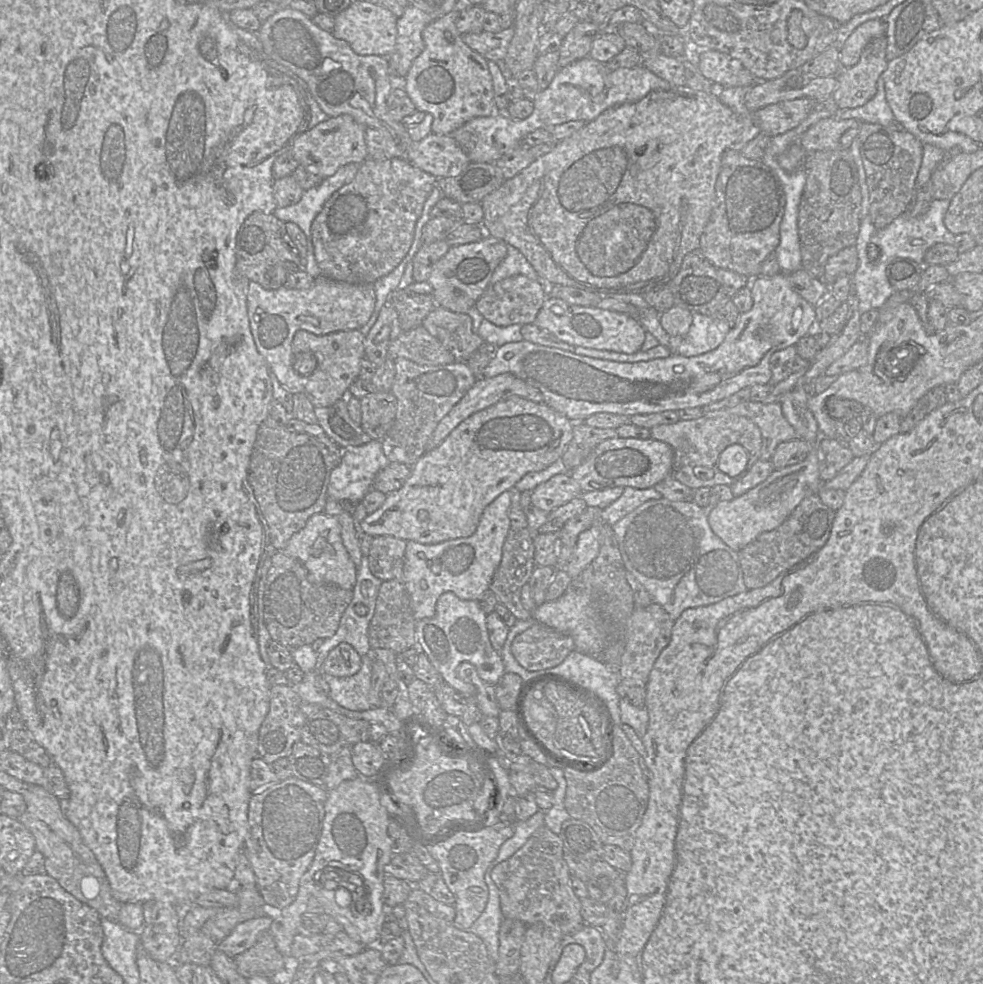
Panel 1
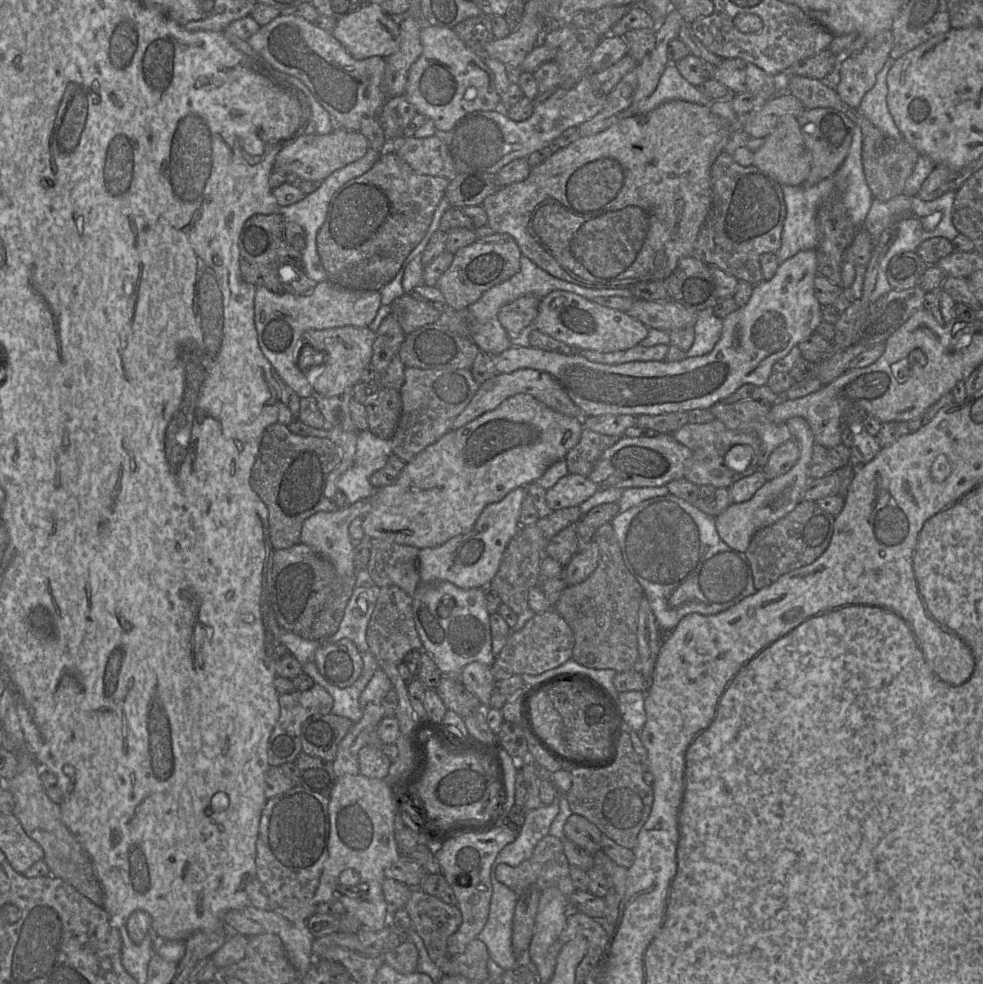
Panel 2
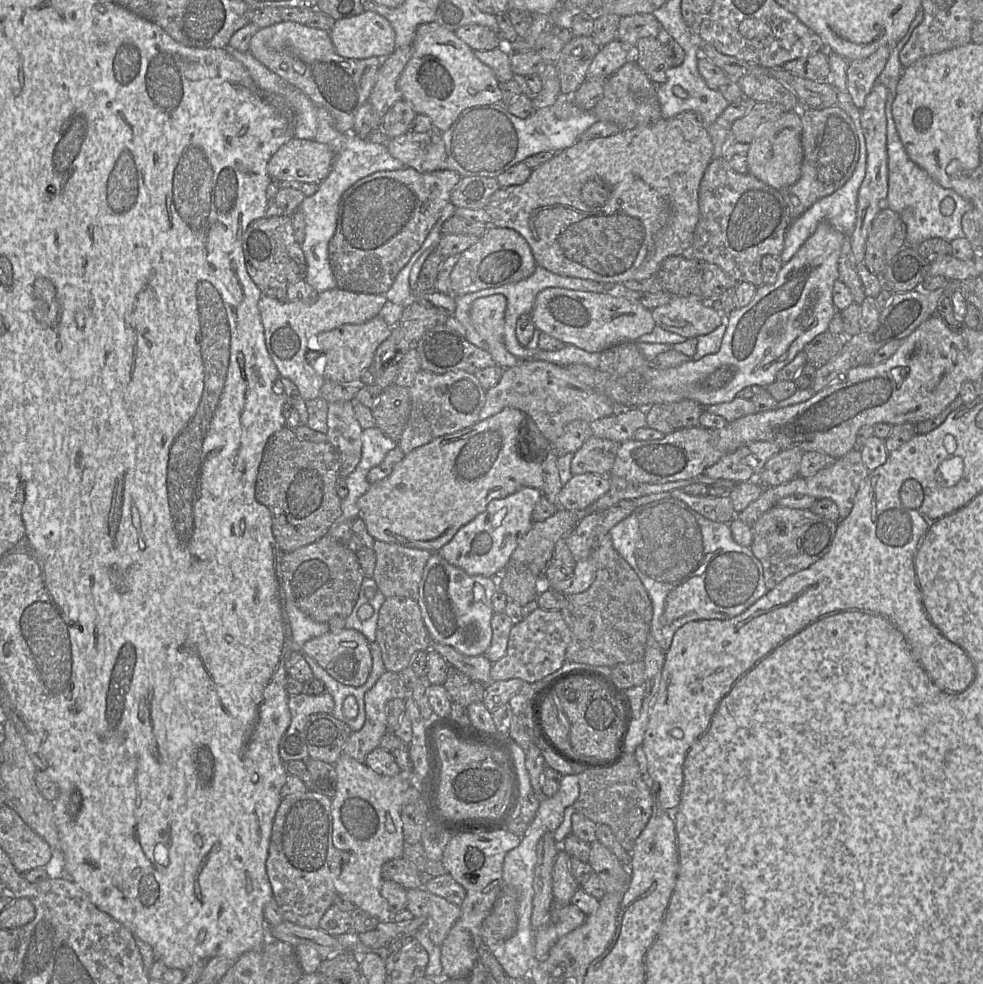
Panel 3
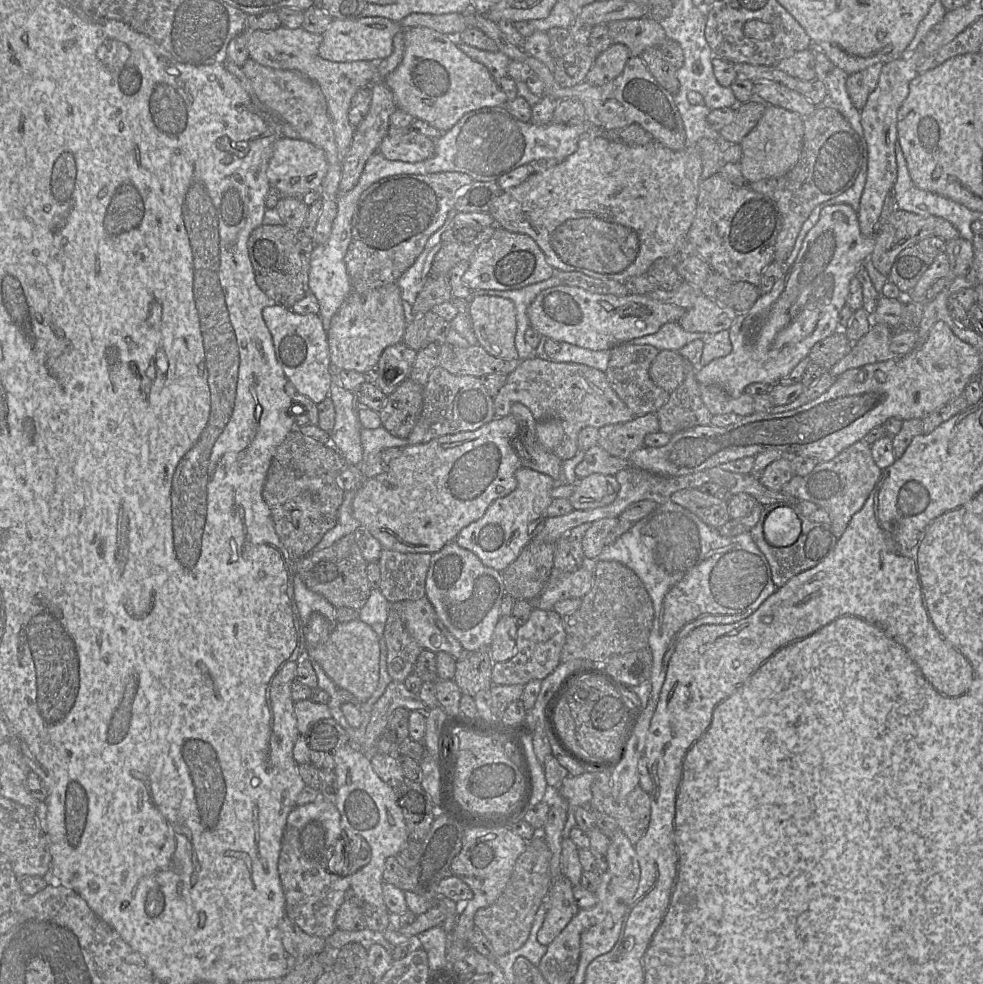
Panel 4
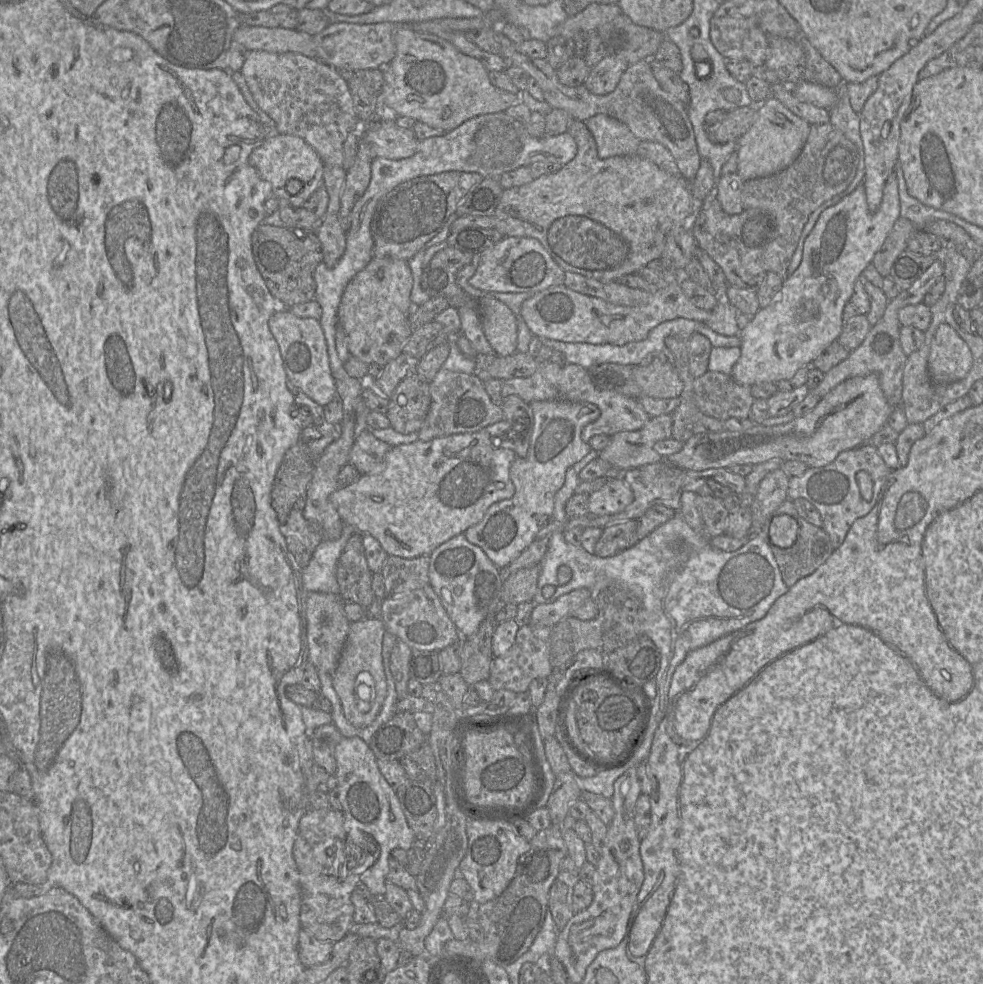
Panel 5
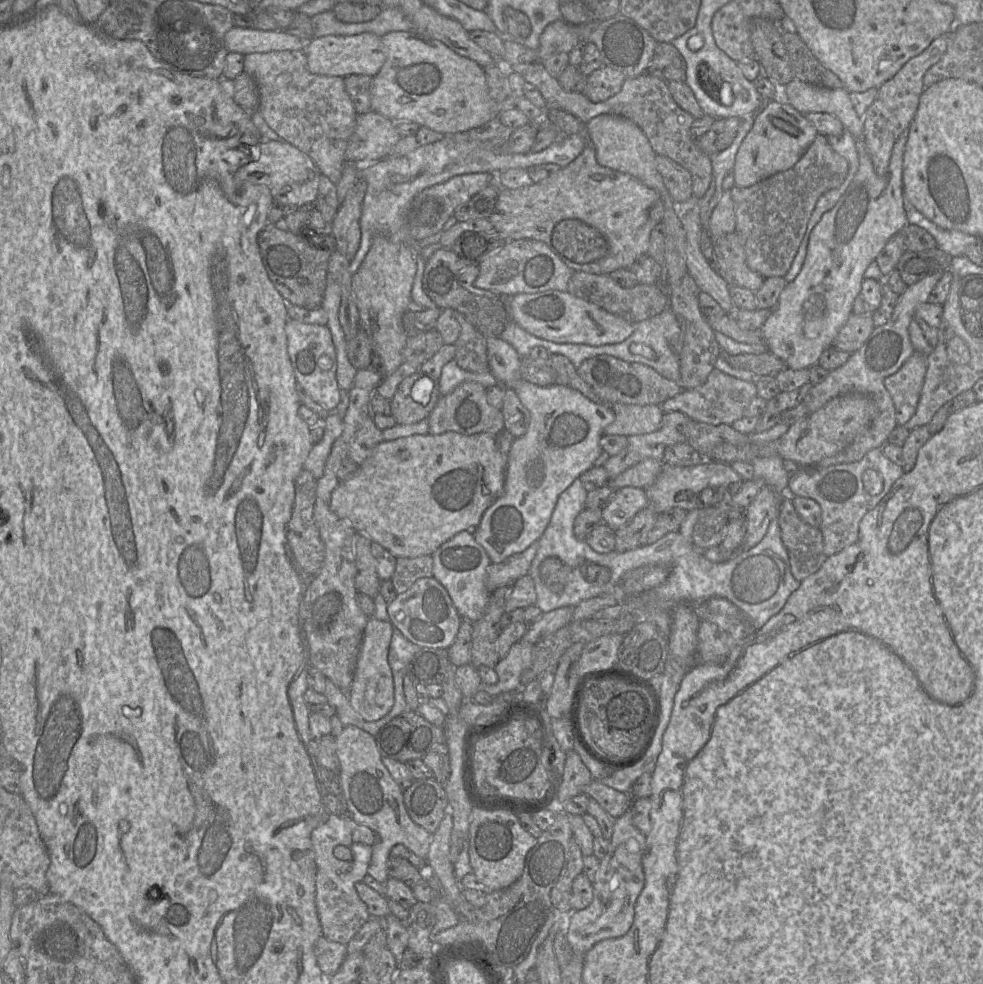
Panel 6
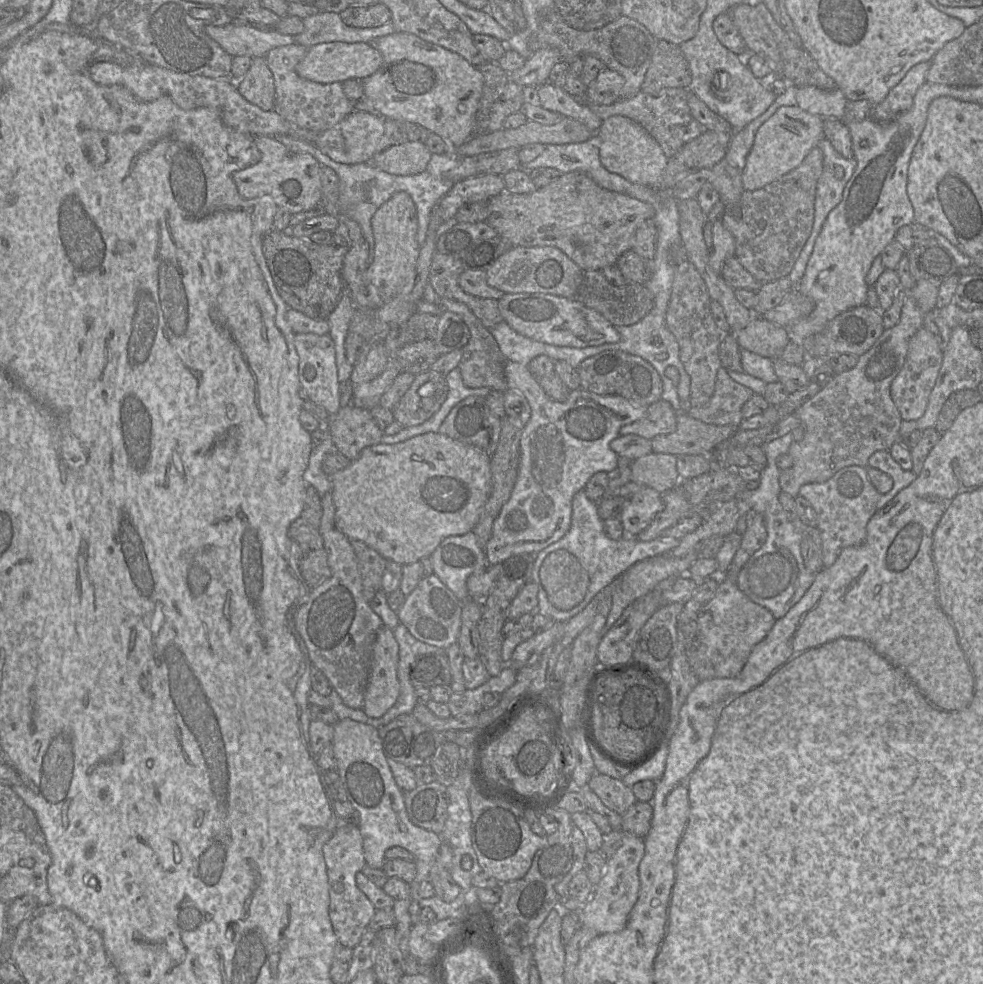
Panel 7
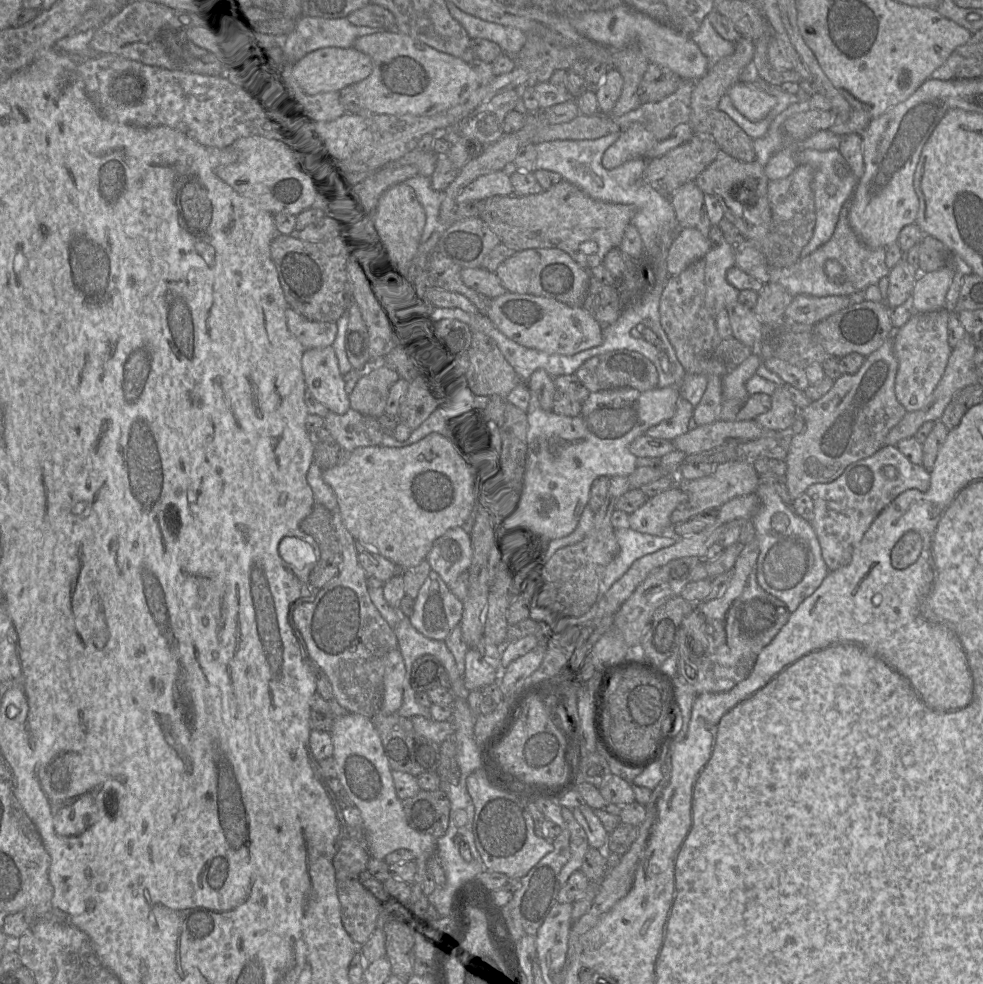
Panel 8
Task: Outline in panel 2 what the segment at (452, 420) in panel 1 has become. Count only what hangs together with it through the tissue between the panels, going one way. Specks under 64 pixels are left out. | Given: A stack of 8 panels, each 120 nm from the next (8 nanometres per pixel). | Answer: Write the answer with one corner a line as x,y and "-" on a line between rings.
526,368
511,373
498,373
494,377
480,384
479,389
471,402
454,420
452,430
457,430
482,414
494,410
504,400
516,394
529,394
552,410
566,416
575,417
577,419
589,417
584,415
583,411
571,400
560,383
550,374

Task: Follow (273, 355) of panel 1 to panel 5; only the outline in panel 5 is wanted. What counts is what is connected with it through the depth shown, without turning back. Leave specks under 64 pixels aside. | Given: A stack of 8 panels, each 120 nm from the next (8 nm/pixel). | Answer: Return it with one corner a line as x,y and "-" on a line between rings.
283,309
276,311
270,317
269,328
279,345
288,380
319,405
325,406
331,402
337,391
320,321
300,318
288,309

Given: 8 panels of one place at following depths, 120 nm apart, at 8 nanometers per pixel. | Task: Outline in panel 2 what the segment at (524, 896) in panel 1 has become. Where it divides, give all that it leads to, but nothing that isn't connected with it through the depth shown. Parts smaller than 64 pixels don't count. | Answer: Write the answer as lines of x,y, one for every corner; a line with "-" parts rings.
548,834
537,843
529,859
515,867
504,863
499,864
495,876
498,881
509,887
517,895
522,894
529,887
537,887
541,890
548,887
557,887
568,898
577,890
570,878
569,867
563,850
563,841

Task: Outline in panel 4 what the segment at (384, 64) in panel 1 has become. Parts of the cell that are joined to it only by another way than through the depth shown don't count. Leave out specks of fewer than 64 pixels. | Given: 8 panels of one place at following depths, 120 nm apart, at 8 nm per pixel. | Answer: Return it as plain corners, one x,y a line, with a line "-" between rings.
281,25
274,30
246,30
245,36
249,58
273,69
298,71
320,86
327,101
338,151
344,154
352,142
355,130
348,119
352,99
360,89
371,86
376,80
377,63
326,60
319,55
323,35
308,32
303,27
290,29

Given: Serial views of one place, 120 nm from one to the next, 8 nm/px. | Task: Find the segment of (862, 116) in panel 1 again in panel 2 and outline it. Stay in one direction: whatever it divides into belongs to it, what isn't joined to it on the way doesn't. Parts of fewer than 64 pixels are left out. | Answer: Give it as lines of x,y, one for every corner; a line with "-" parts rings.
887,58
883,68
877,74
874,87
863,97
857,110
864,115
873,125
896,140
904,139
889,112
887,105
887,74
895,60

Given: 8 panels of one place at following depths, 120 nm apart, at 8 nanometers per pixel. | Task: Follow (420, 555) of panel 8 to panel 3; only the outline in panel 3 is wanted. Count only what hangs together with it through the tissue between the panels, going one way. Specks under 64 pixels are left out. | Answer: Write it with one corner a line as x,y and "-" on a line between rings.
506,407
468,428
440,436
405,454
389,476
370,484
366,493
358,499
359,517
363,519
368,533
375,540
436,552
462,526
484,512
490,501
506,498
523,487
541,490
543,470
537,460
541,457
541,452
530,444
528,450
519,449
518,442
526,417
522,411

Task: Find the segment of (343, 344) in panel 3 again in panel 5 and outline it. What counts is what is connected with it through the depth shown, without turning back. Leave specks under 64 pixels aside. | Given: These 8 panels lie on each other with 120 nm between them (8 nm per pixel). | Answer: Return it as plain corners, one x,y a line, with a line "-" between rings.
373,258
347,284
337,313
337,324
347,336
351,356
385,366
398,357
414,331
409,323
413,275
408,261

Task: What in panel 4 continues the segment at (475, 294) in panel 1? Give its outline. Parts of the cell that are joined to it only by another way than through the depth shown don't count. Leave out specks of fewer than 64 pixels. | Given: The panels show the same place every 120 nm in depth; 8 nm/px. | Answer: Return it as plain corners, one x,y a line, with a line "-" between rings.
496,228
494,235
480,244
469,260
462,280
473,290
517,290
549,279
555,270
551,267
536,242
527,235

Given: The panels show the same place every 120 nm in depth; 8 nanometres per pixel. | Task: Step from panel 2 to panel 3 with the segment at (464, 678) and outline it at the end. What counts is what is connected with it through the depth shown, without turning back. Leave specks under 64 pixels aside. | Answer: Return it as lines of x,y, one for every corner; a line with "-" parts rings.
432,641
432,649
443,656
449,666
454,666
472,680
485,685
491,682
490,671
492,663
485,655
466,656
451,646
434,641

